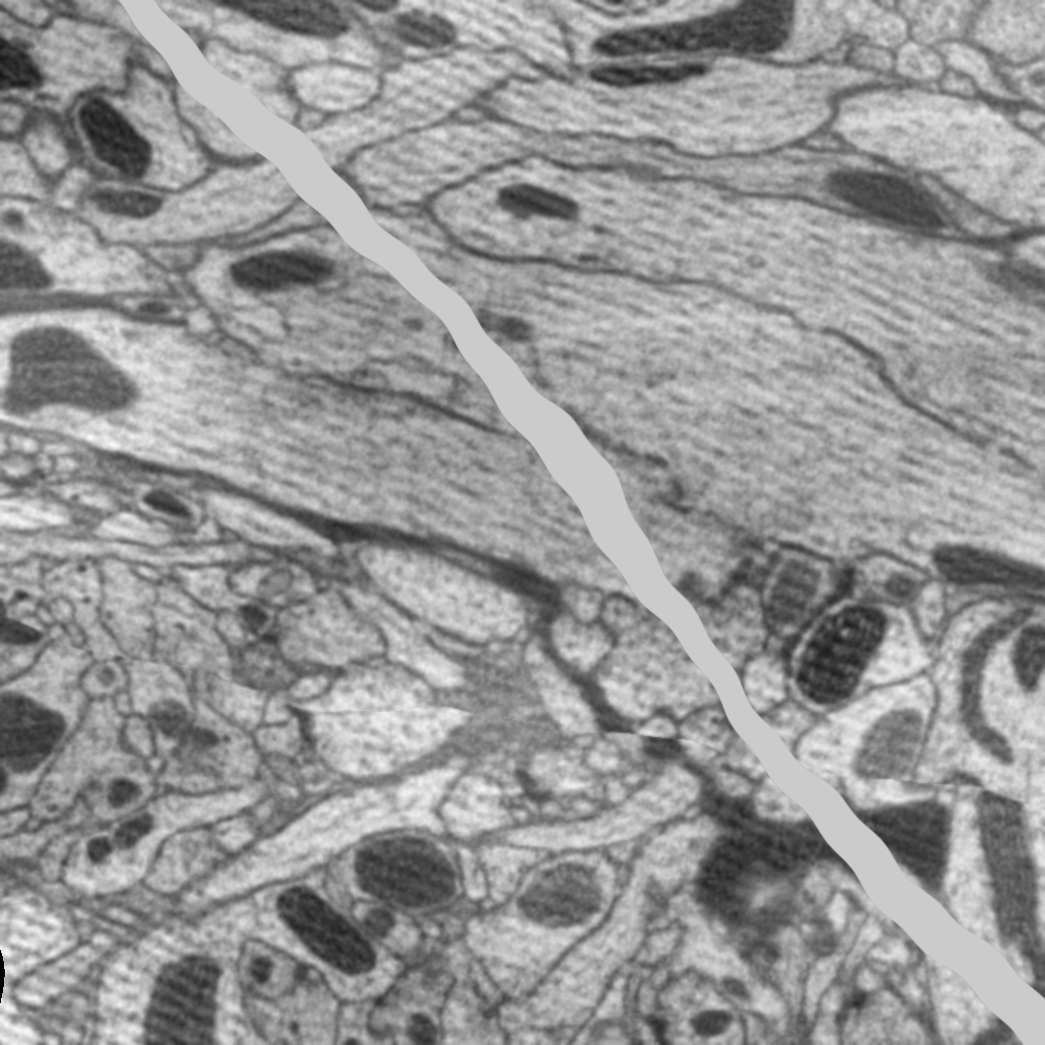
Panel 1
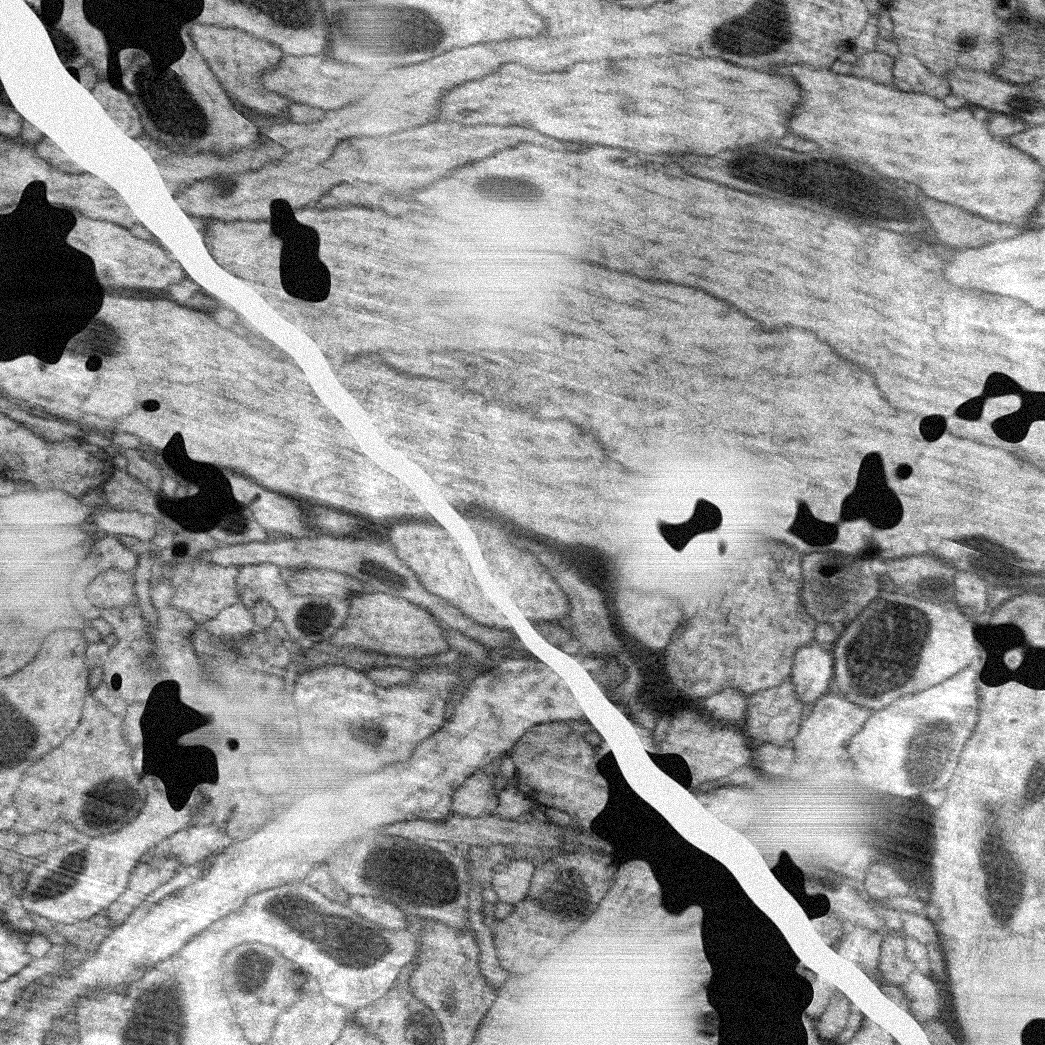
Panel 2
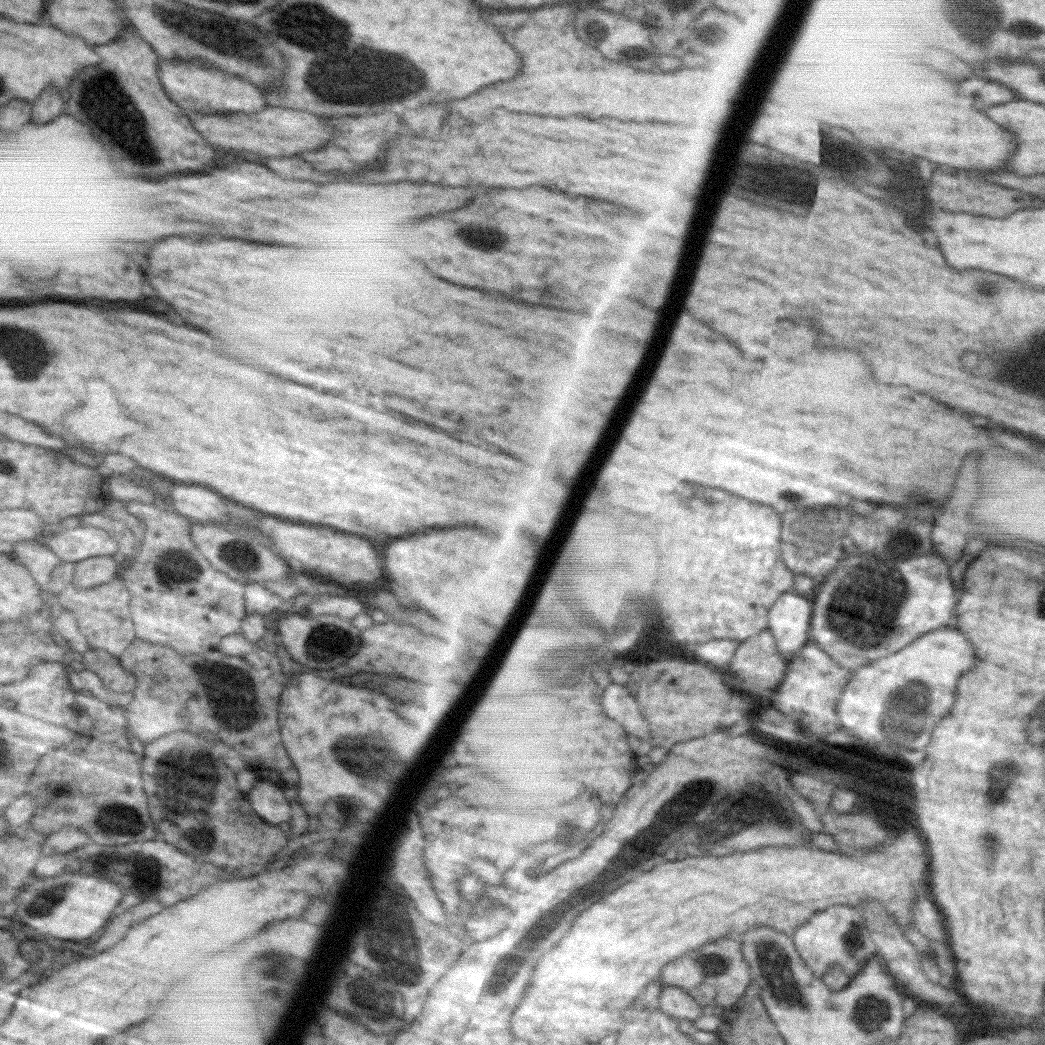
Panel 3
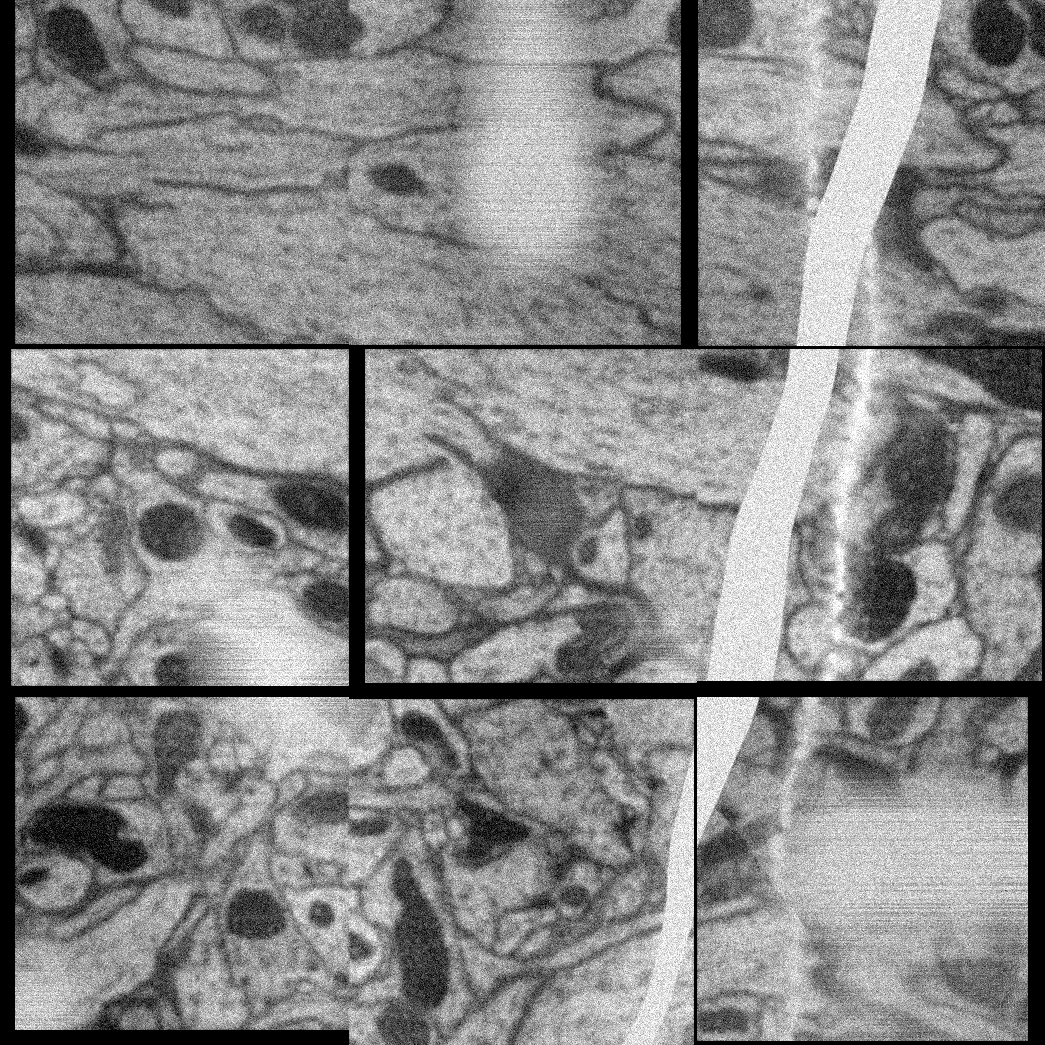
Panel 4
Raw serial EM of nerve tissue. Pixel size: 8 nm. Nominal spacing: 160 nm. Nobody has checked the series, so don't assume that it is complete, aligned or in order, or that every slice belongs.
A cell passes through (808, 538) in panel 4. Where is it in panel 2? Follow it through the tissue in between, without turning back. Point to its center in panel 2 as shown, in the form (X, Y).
(837, 588)

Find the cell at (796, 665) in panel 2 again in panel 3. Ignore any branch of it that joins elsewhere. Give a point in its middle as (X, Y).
(790, 619)

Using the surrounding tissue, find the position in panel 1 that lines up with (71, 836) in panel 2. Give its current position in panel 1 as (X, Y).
(92, 821)

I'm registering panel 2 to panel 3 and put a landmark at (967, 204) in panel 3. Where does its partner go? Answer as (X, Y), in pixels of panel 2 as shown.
(956, 231)

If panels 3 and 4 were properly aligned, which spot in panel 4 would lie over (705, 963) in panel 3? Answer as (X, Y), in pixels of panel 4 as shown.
(706, 1022)

